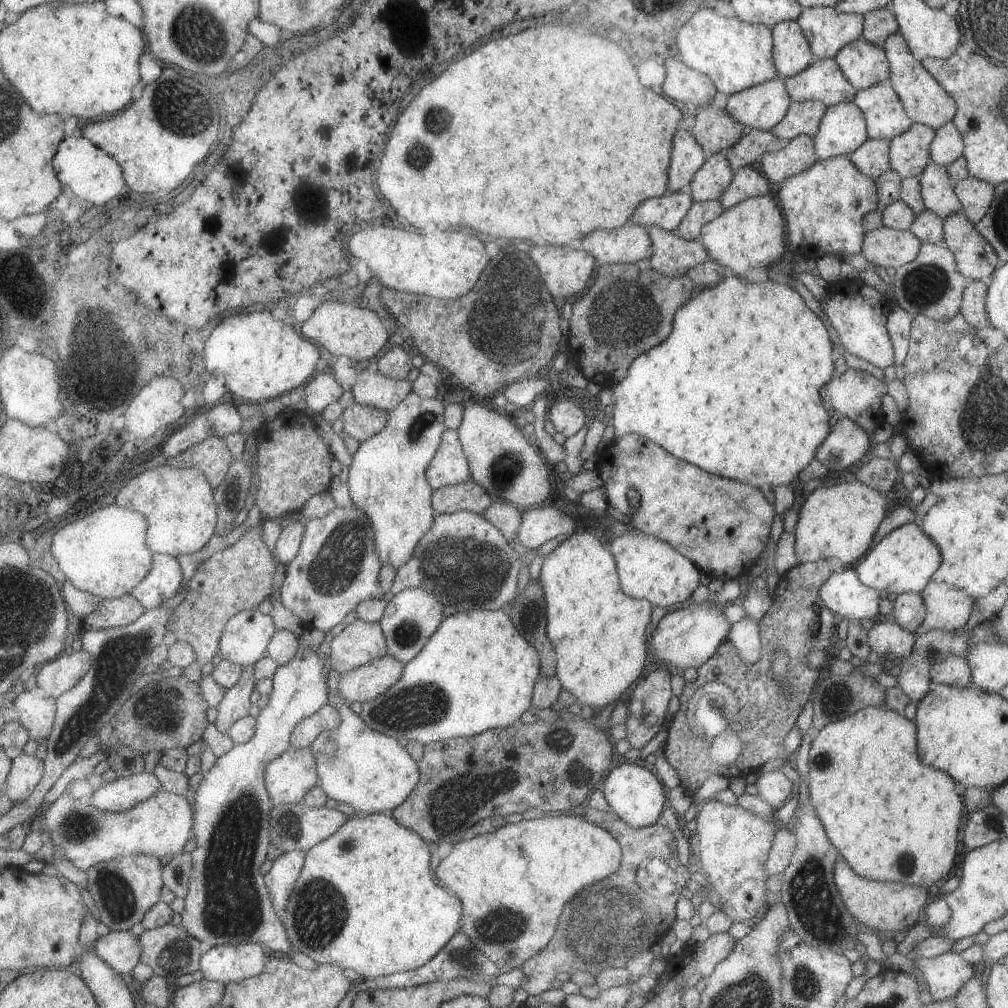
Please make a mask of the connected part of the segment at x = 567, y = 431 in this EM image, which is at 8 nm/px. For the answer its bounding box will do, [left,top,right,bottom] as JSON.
[548,399,585,439]

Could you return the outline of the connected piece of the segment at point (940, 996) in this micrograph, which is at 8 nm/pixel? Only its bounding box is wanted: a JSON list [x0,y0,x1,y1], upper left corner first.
[914,951,978,1001]

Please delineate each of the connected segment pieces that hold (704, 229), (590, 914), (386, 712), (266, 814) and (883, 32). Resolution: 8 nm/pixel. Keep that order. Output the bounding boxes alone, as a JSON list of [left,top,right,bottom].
[[697,195,788,272],[519,806,691,995],[360,608,540,745],[182,646,330,954],[862,7,898,46]]

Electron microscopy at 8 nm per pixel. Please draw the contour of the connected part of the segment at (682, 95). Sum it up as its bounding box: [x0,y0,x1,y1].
[661,57,716,108]

